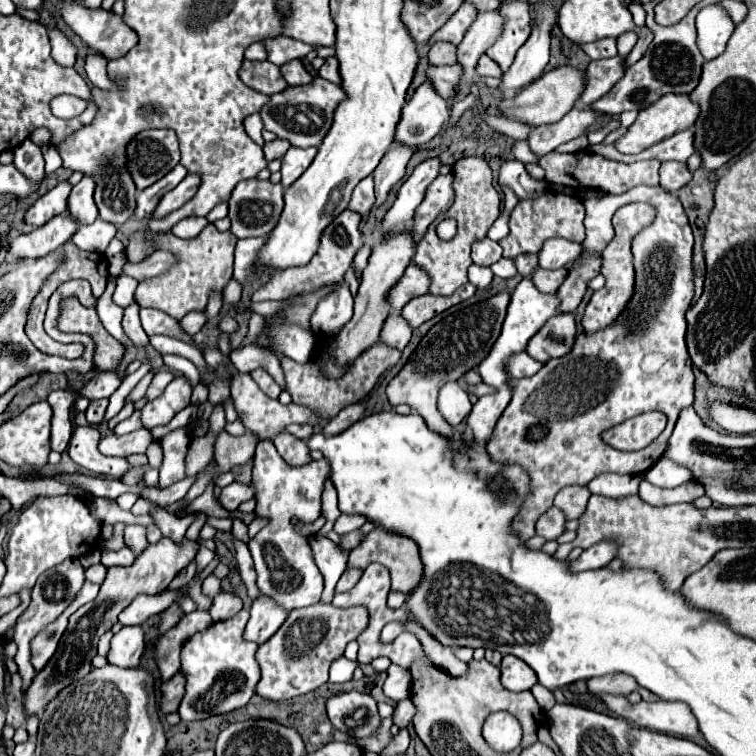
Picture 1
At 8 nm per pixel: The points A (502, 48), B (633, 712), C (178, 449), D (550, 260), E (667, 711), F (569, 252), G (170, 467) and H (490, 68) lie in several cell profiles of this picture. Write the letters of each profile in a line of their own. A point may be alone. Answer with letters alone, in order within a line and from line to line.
A
B E
C G
D F
H

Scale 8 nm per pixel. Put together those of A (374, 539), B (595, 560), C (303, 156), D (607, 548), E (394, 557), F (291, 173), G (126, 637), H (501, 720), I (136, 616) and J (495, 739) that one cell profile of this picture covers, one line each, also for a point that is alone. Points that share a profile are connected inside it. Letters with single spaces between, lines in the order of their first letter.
A E
B D
C F
G
H J
I

